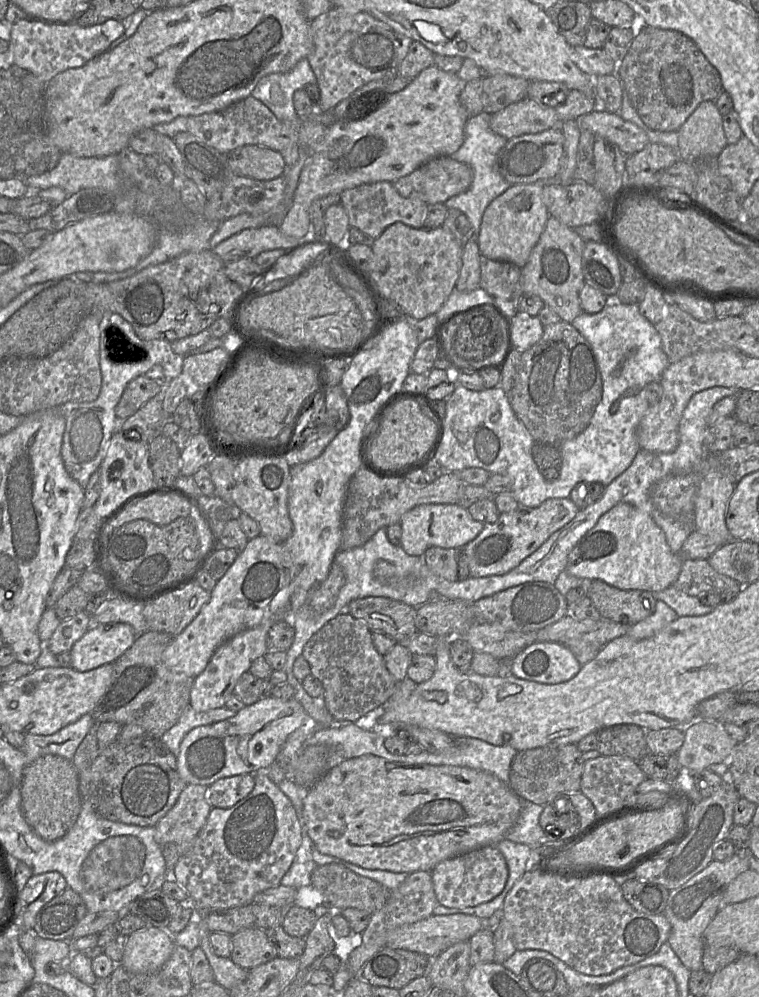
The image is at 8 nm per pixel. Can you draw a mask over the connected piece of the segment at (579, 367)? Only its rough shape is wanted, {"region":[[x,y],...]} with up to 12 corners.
{"region":[[563,320],[515,348],[499,386],[532,437],[561,446],[603,389]]}

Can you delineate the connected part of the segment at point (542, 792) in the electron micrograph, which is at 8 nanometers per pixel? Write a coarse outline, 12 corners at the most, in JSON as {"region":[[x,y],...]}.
{"region":[[576,744],[518,751],[508,785],[545,805],[581,788]]}

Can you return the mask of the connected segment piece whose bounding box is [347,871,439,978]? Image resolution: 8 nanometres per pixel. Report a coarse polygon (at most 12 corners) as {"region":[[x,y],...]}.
{"region":[[431,872],[409,874],[370,916],[347,968],[358,977],[392,930],[430,917]]}

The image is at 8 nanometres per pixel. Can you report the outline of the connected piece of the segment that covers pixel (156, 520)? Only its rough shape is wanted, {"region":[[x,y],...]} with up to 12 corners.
{"region":[[173,493],[154,494],[126,508],[105,528],[110,538],[125,523],[166,526],[190,514]]}

